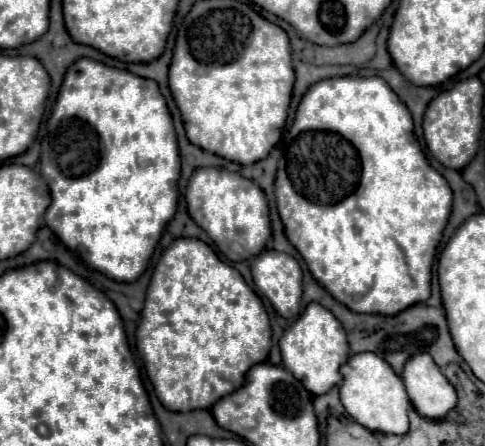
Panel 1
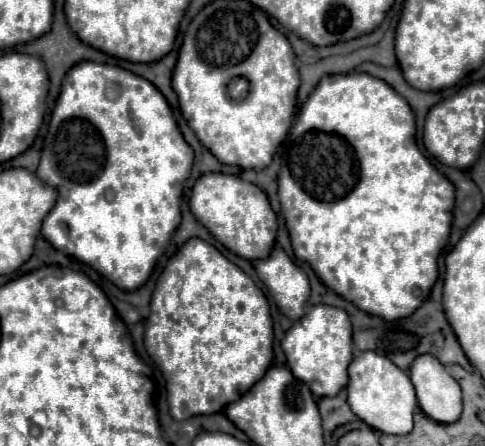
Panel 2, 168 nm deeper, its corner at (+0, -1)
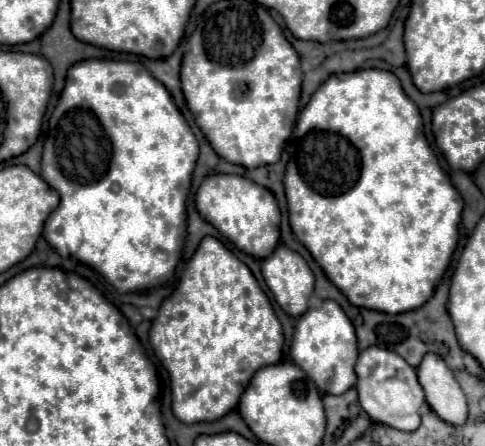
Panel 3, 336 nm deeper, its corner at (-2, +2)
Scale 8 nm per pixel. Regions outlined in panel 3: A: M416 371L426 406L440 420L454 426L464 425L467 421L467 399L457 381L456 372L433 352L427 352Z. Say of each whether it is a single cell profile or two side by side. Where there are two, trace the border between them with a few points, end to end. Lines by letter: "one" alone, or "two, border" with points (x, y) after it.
A: one

